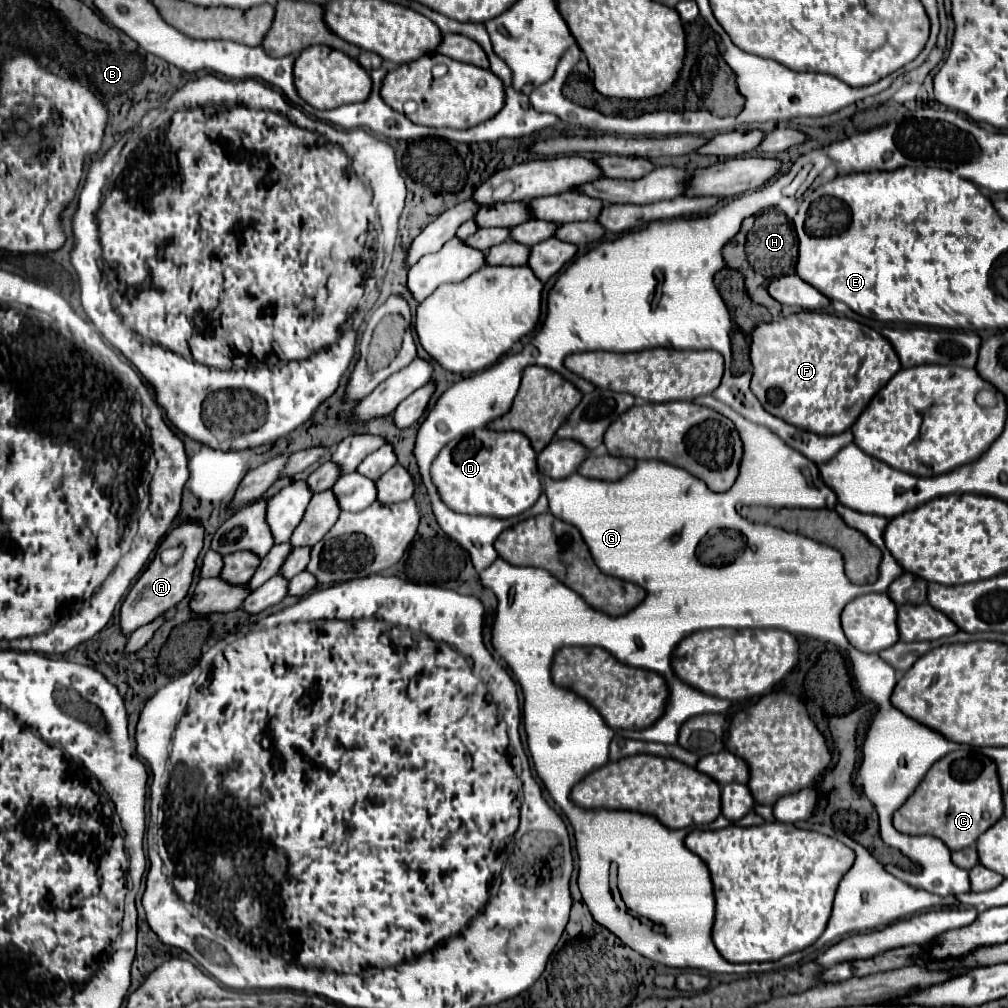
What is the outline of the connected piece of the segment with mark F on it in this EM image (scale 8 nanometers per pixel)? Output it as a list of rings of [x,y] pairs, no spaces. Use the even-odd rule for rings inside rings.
[[[799,312],[781,322],[759,324],[751,338],[753,380],[751,390],[761,406],[777,418],[815,434],[841,434],[853,426],[873,394],[901,370],[897,352],[891,342],[873,328],[849,318],[837,318],[823,312]]]

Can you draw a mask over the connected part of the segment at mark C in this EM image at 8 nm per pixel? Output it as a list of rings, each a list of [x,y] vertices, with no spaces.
[[[961,748],[943,756],[931,766],[919,788],[913,792],[913,796],[895,812],[893,826],[905,834],[931,834],[935,838],[941,838],[949,850],[961,850],[973,846],[977,838],[987,828],[991,828],[1001,816],[1003,816],[1003,798],[995,762],[971,748]]]

